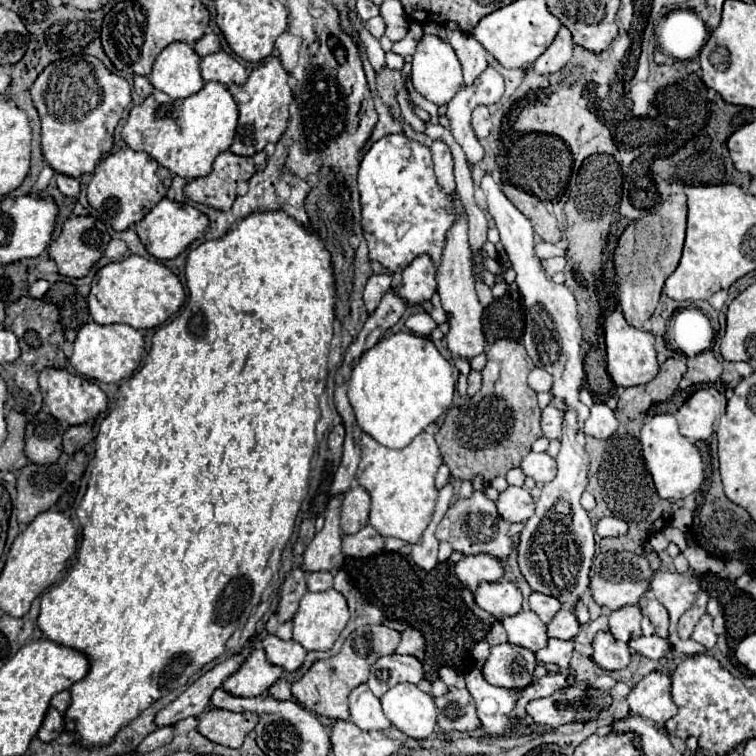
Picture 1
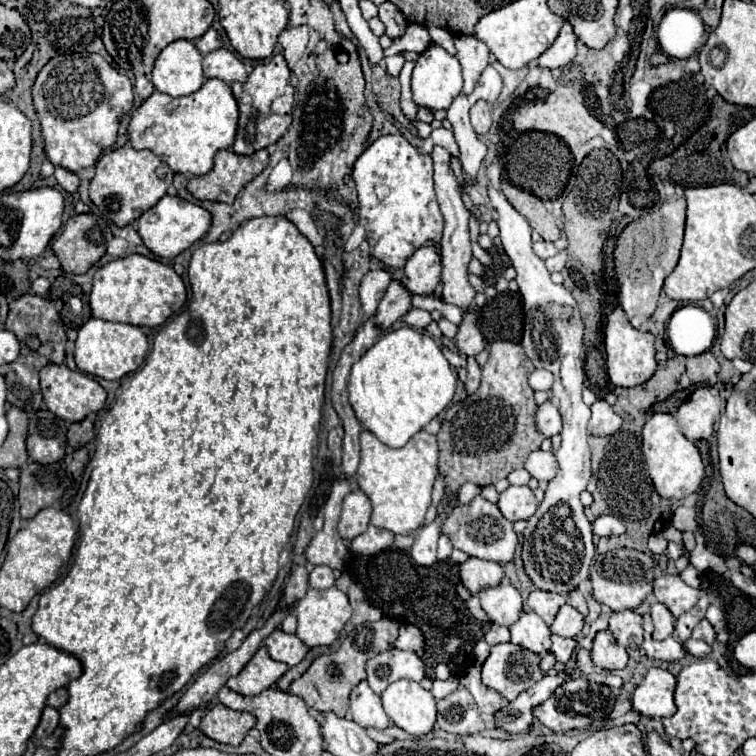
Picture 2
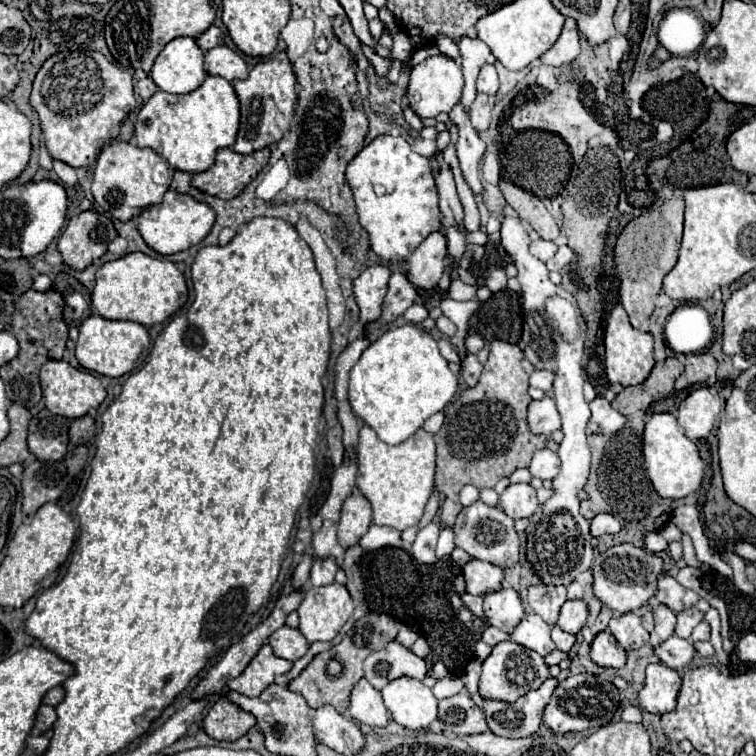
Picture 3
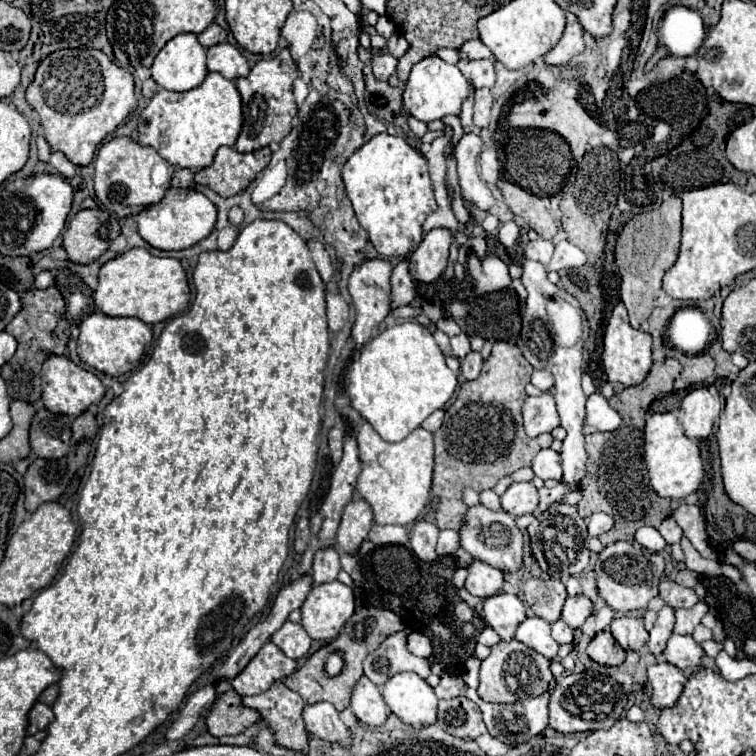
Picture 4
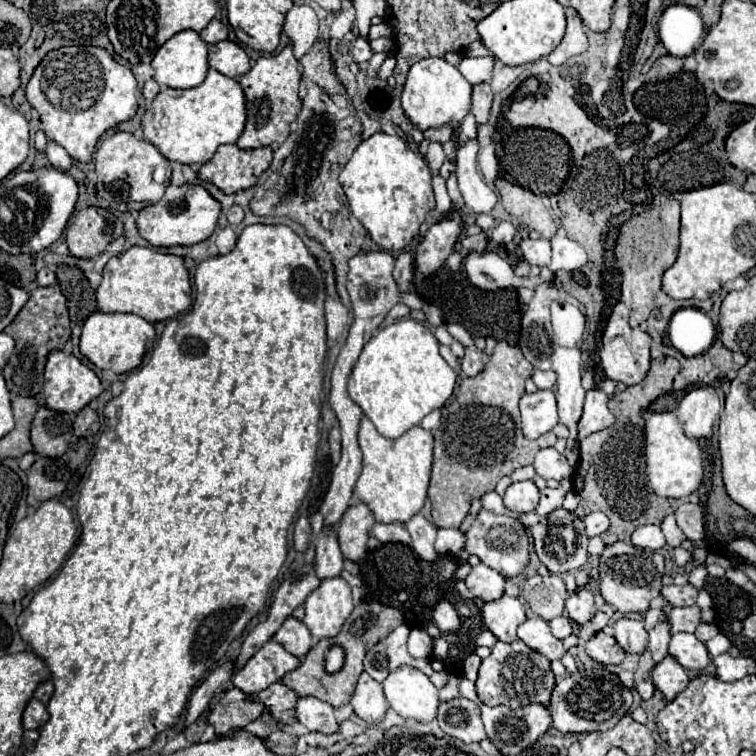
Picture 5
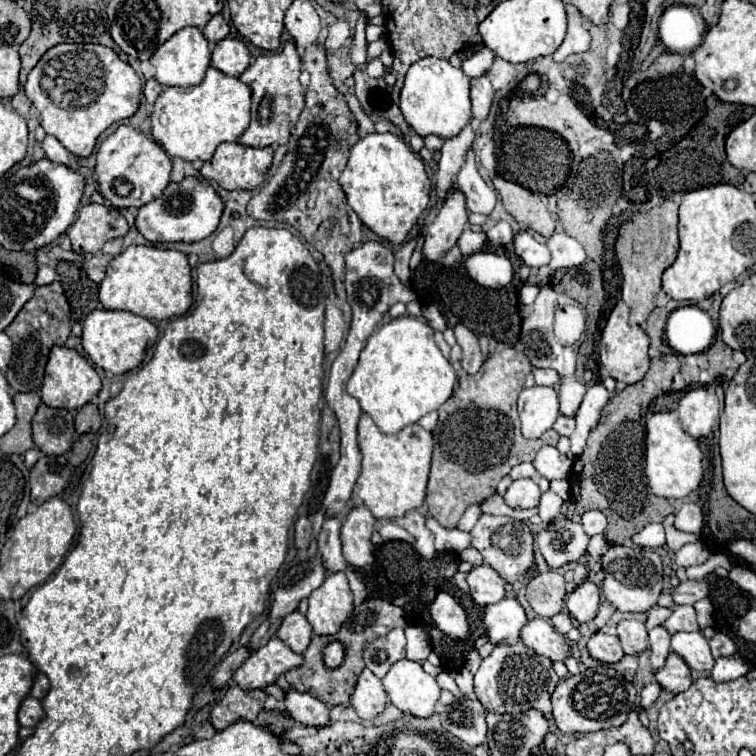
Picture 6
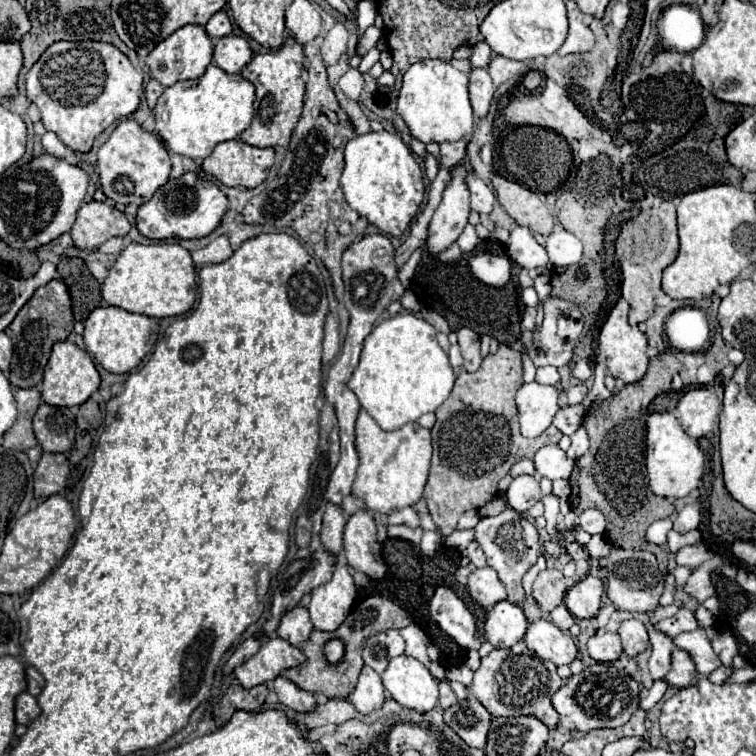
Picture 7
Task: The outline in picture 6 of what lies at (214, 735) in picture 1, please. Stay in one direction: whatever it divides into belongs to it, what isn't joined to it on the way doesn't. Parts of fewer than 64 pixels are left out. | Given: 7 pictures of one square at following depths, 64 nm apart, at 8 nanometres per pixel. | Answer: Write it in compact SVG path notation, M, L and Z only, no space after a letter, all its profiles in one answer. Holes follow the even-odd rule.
M232 684L224 698L214 706L210 722L220 732L238 718L256 720L258 712L264 708L266 699L267 694L262 689L242 690L238 684Z

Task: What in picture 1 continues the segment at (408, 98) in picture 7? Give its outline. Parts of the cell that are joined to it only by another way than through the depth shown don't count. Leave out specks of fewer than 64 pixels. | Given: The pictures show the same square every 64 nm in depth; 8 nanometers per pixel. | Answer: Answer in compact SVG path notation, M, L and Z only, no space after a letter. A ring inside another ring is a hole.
M426 34L422 38L422 42L418 44L418 48L414 52L414 60L412 60L412 86L418 94L422 94L426 100L434 102L436 106L448 104L452 100L452 96L462 86L462 68L460 68L454 48L448 42L436 38L432 34Z

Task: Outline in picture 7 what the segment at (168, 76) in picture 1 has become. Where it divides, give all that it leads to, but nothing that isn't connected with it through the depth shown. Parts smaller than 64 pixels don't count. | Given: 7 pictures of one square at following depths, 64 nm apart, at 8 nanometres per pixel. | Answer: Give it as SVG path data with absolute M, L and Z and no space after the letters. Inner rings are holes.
M186 24L182 28L178 28L176 32L172 32L166 40L162 40L160 44L154 46L154 50L146 56L146 66L150 68L152 76L162 82L164 86L172 86L180 80L196 80L204 74L206 66L212 62L212 40L206 34L204 26L198 24Z

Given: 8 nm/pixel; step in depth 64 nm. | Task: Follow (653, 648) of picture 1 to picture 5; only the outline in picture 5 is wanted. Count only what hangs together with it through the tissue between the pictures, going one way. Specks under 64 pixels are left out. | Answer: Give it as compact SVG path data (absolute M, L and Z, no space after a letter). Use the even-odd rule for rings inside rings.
M674 634L670 644L670 656L674 656L686 670L706 670L710 664L710 656L706 644L700 642L694 634Z

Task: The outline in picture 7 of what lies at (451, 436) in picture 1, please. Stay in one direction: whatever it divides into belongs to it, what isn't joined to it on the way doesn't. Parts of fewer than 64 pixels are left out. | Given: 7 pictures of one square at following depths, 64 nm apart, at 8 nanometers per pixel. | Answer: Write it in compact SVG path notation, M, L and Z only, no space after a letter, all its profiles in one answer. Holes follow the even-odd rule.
M502 344L496 354L488 354L486 358L482 358L482 366L476 372L460 372L450 398L436 410L436 424L432 428L434 454L430 476L424 488L424 500L428 504L428 512L434 524L444 536L456 530L458 518L466 510L478 510L498 496L498 482L510 472L512 464L516 464L522 458L534 458L538 448L542 448L544 444L558 444L558 440L562 438L560 430L546 430L540 438L532 440L520 434L514 408L514 394L522 382L524 380L520 352Z

